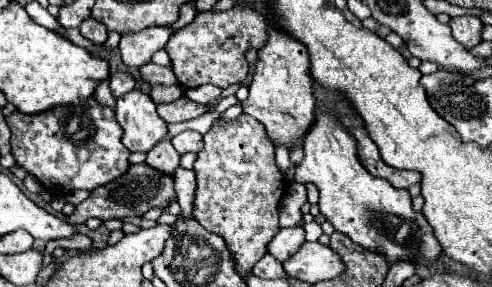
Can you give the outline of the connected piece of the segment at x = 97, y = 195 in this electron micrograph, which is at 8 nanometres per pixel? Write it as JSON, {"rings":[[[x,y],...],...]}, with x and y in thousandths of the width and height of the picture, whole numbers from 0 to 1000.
{"rings":[[[264,575],[264,596],[252,603],[248,617],[195,652],[183,686],[175,700],[167,700],[154,735],[146,749],[134,749],[134,777],[159,784],[159,777],[175,777],[183,756],[199,756],[207,770],[240,756],[240,763],[256,763],[256,756],[289,756],[301,728],[309,721],[341,721],[341,707],[358,686],[354,666],[354,631],[346,610],[321,603],[317,589],[301,582],[301,575]]]}

